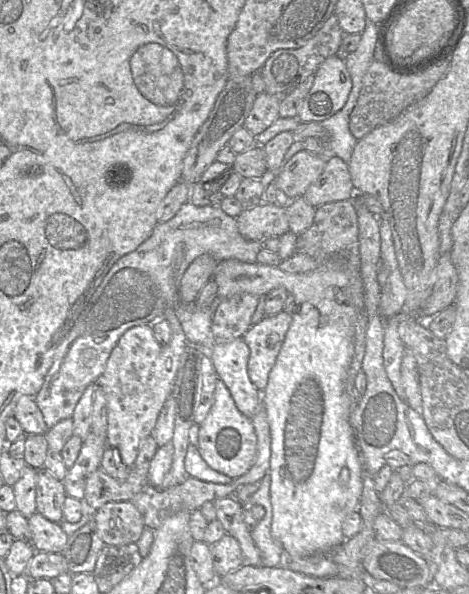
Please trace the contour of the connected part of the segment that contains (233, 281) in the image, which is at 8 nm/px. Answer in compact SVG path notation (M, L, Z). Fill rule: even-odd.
M227 259L218 262L213 279L218 286L217 296L220 299L241 293L266 296L279 287L294 296L296 306L290 327L269 373L267 386L262 391L262 404L270 426L271 534L292 558L327 552L345 541L342 524L350 513L358 511L364 486L362 460L351 425L351 414L358 394L353 388L353 380L350 381L355 322L365 309L361 276L349 276L341 268L287 273L278 266ZM343 468L349 470L346 485L340 485L338 481Z

